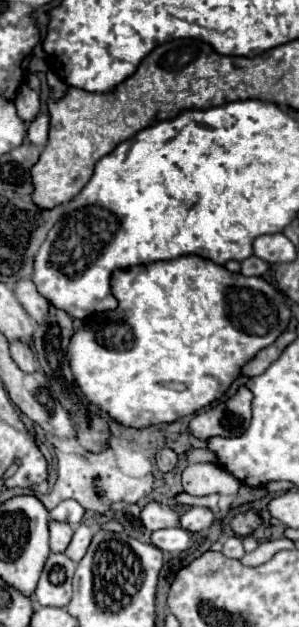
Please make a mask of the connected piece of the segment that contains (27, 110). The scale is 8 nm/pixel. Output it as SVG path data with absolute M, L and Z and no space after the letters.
M22 84L18 90L18 116L24 122L32 122L42 108L42 102L34 90L28 88L28 84Z

